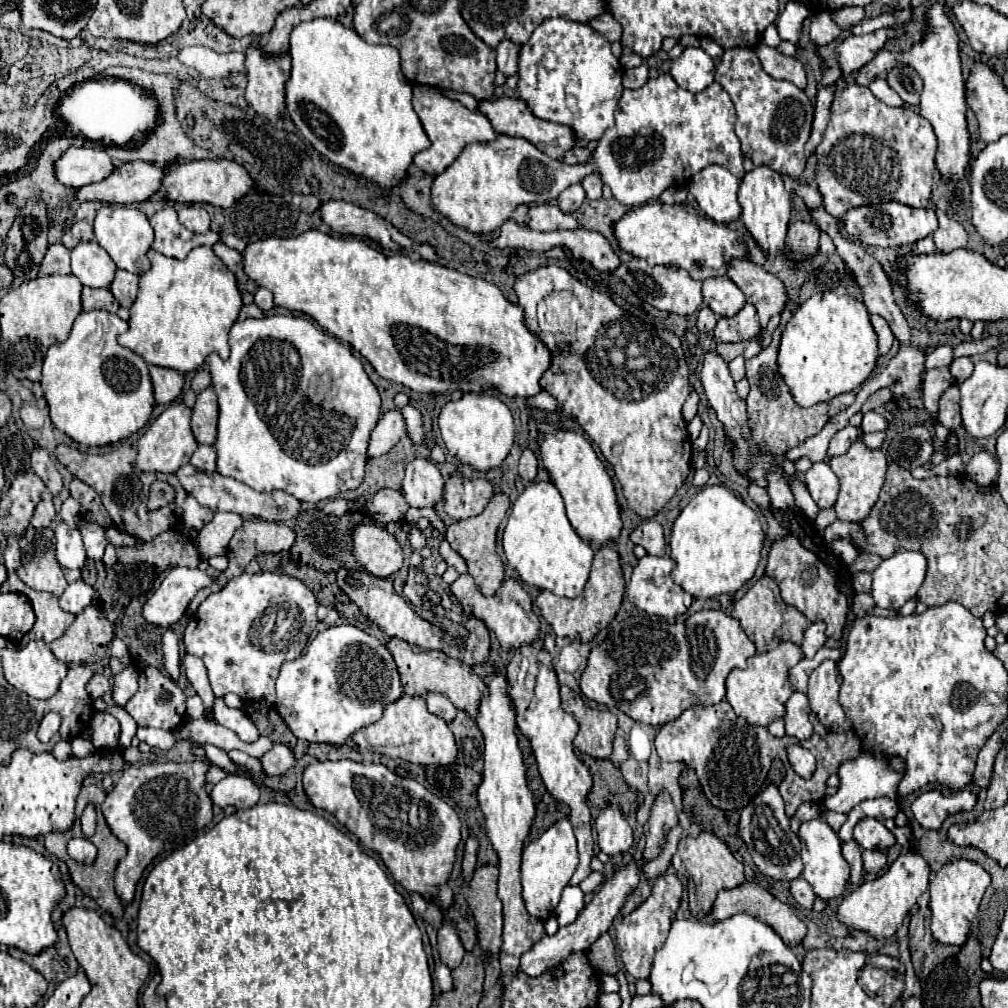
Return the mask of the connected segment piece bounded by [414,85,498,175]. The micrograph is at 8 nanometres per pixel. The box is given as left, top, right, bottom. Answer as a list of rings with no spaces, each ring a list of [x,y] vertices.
[[[430,85],[414,87],[414,111],[418,113],[424,131],[432,141],[432,145],[426,151],[420,151],[414,157],[414,165],[428,175],[440,175],[446,167],[450,167],[468,143],[488,143],[498,137],[492,123],[482,113],[468,111],[464,105],[444,97],[440,91],[436,91],[436,87]]]

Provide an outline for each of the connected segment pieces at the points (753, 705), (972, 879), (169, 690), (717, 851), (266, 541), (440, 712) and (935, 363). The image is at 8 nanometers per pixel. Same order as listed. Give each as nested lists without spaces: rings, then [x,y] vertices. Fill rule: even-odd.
[[[780,643],[768,653],[756,653],[748,659],[748,669],[732,669],[726,679],[726,701],[732,705],[736,715],[744,717],[748,723],[770,725],[774,719],[784,717],[784,703],[792,695],[792,685],[788,681],[788,671],[802,659],[802,649],[794,643]]]
[[[956,859],[946,863],[930,881],[930,911],[932,911],[932,935],[942,945],[958,945],[966,943],[970,931],[970,919],[978,915],[980,899],[990,885],[990,875],[982,869],[982,865],[966,859]]]
[[[144,667],[138,675],[138,691],[136,695],[126,703],[126,711],[134,717],[134,721],[140,727],[158,727],[164,731],[172,731],[184,723],[184,713],[180,705],[186,705],[184,691],[166,675],[162,675],[156,667]],[[180,707],[180,709],[178,709]]]
[[[702,831],[696,839],[680,839],[678,851],[672,857],[672,865],[678,871],[678,875],[686,877],[688,881],[688,907],[696,919],[704,919],[710,913],[718,891],[734,889],[744,883],[744,865],[730,853],[724,841],[706,831]]]
[[[246,519],[246,521],[242,523],[242,527],[236,529],[234,537],[230,539],[230,545],[228,545],[228,561],[230,561],[230,565],[228,565],[228,569],[226,569],[220,577],[216,577],[210,587],[206,587],[206,589],[202,589],[202,591],[196,593],[196,597],[194,597],[192,603],[188,605],[188,613],[196,613],[196,609],[200,607],[200,603],[202,603],[210,593],[216,593],[216,591],[224,589],[230,579],[242,575],[244,569],[248,567],[248,563],[250,563],[258,553],[282,553],[282,551],[288,551],[288,549],[292,547],[292,543],[294,543],[294,537],[296,537],[296,535],[294,535],[294,529],[288,527],[286,523],[270,523],[270,521],[262,521],[262,519]]]
[[[428,693],[426,695],[426,703],[428,703],[428,711],[442,717],[446,723],[450,723],[456,717],[456,707],[440,693]]]
[[[940,345],[926,357],[926,369],[932,367],[948,367],[954,361],[954,347],[952,345]]]

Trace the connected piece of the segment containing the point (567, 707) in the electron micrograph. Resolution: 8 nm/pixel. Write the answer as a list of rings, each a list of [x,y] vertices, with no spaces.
[[[566,685],[560,687],[560,695],[562,709],[570,713],[580,725],[580,731],[574,739],[574,747],[596,759],[608,759],[612,753],[612,739],[618,727],[616,715],[610,713],[608,709],[598,711],[588,707],[584,699]]]

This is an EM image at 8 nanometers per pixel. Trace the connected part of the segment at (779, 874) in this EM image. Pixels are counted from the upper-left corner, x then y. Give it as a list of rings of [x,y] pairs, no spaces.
[[[768,785],[748,807],[740,813],[740,837],[746,843],[756,869],[774,881],[792,881],[800,877],[804,865],[800,859],[800,839],[790,831],[790,821],[784,813],[784,801],[776,785]]]

